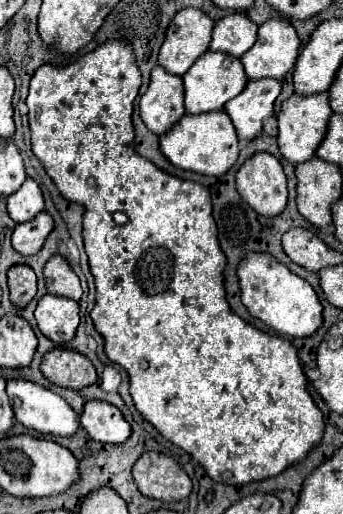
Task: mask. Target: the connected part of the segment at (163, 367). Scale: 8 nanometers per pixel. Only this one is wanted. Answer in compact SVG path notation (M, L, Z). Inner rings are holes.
M110 40L106 44L100 44L94 52L84 54L78 58L74 64L68 64L64 68L54 68L54 66L40 66L36 74L30 80L30 92L26 98L28 106L28 120L30 120L30 132L32 132L32 152L44 166L46 174L54 180L56 188L60 194L76 204L84 206L84 224L82 224L82 238L84 238L84 248L88 254L90 270L96 280L96 306L92 308L90 316L94 322L94 328L102 334L104 338L104 350L106 356L112 362L118 362L122 368L126 368L130 376L130 396L134 400L136 410L172 444L180 446L184 452L188 452L202 468L204 472L212 478L218 480L220 484L248 484L256 480L266 480L272 476L282 474L288 466L300 462L306 458L306 454L320 444L322 434L324 434L324 420L322 412L316 408L312 396L308 394L308 380L304 376L304 370L298 362L296 348L278 336L268 336L254 326L246 324L242 318L238 318L228 302L226 302L226 288L222 280L222 272L226 268L226 256L220 250L218 244L218 232L216 224L212 218L212 202L208 190L190 180L180 180L176 176L170 176L156 168L150 160L140 158L134 152L134 128L132 128L132 102L138 94L140 88L140 72L138 66L134 64L134 54L132 48L118 42ZM114 212L126 212L128 224L118 226L112 220Z

